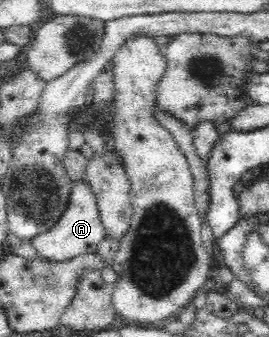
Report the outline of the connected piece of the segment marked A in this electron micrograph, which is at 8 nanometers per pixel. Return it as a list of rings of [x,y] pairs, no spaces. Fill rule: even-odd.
[[[76,178],[76,180],[71,180],[69,200],[59,222],[56,222],[50,230],[35,237],[31,243],[40,257],[66,261],[70,258],[75,258],[77,255],[89,252],[88,250],[96,252],[98,245],[105,236],[107,236],[107,233],[100,217],[98,199],[96,199],[87,178]]]

